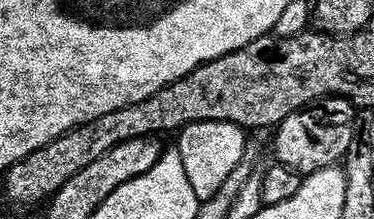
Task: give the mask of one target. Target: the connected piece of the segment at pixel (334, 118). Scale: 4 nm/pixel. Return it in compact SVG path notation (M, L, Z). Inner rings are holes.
M328 97L289 113L289 117L285 117L285 121L274 132L274 158L304 177L326 167L342 164L349 145L352 144L356 112L357 108L351 100Z

